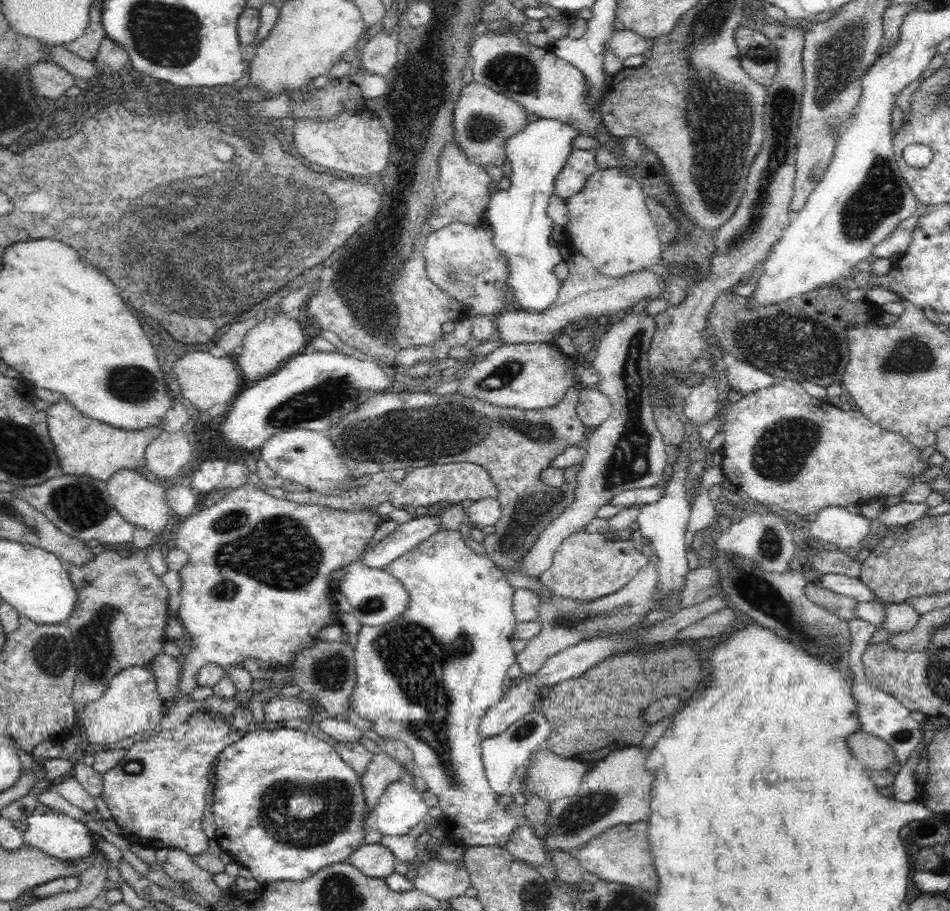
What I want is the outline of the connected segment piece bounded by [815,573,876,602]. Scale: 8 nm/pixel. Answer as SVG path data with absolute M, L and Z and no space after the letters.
M828 573L815 577L816 585L838 595L842 595L855 601L868 602L876 600L874 592L860 579L852 578L843 574Z

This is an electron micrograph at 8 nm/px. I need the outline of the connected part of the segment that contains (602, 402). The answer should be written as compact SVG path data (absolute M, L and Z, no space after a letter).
M586 387L580 391L576 410L584 426L592 432L610 416L612 407L609 398L600 389Z

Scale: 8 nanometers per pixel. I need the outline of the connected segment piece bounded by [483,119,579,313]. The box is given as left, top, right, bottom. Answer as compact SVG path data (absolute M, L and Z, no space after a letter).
M536 119L520 131L511 136L504 148L511 165L511 186L509 190L500 190L490 196L484 211L484 223L494 232L493 243L499 254L507 259L509 277L507 286L511 295L516 296L518 304L528 313L542 312L557 300L561 282L554 275L554 266L562 261L562 255L557 247L550 246L551 230L555 223L546 213L548 199L554 194L554 183L558 173L564 168L566 161L573 152L574 140L579 136L570 124L554 119Z

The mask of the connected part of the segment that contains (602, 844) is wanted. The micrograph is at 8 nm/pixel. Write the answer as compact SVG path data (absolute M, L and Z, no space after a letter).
M649 821L634 824L616 824L608 828L588 843L584 843L573 854L583 871L599 877L600 881L615 882L640 887L653 894L658 886L658 877L653 865L653 856L649 849L647 828Z

